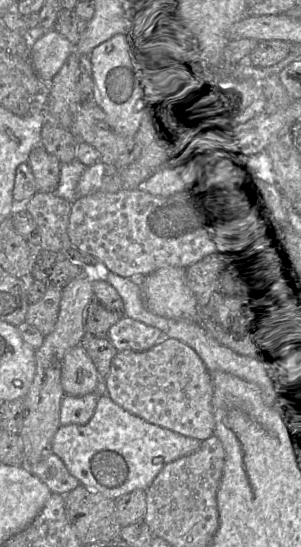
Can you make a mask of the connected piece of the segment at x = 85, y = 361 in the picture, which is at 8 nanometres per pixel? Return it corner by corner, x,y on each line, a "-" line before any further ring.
80,345
70,349
63,358
61,385
71,396
95,392
100,376
93,361

